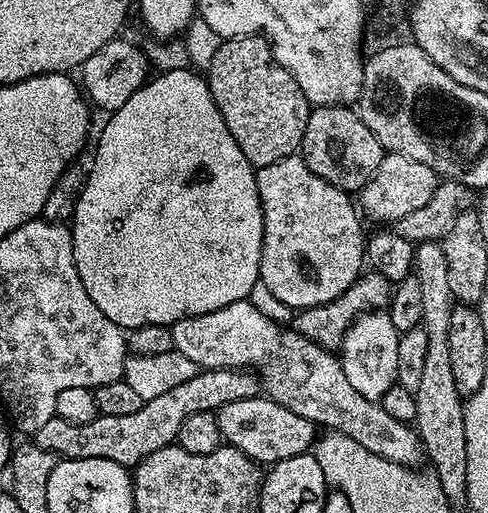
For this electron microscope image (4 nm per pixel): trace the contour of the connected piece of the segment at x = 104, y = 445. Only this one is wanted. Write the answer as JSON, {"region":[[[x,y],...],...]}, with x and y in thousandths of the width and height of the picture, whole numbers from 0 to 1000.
{"region":[[[426,717],[369,745],[352,760],[344,760],[344,768],[328,768],[328,776],[297,782],[291,795],[279,799],[279,807],[203,807],[195,819],[182,819],[178,827],[150,827],[111,809],[105,819],[90,823],[90,830],[82,830],[78,842],[68,844],[66,858],[90,877],[139,897],[221,893],[266,916],[303,885],[350,871],[365,856],[369,830],[377,830],[377,823],[385,823],[393,807],[445,805],[447,797],[467,791],[467,784],[492,784],[500,776],[531,770],[531,764],[531,743],[502,723]]]}

